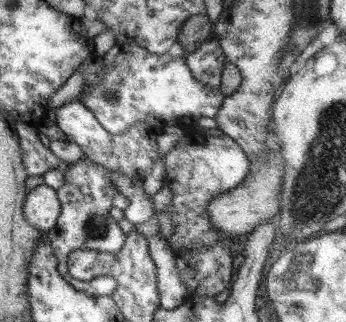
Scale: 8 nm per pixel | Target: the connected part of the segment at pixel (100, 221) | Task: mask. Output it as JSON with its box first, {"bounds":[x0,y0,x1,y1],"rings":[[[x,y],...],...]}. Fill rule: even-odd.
{"bounds":[46,156,127,297],"rings":[[[88,156],[80,158],[74,164],[68,164],[68,170],[63,172],[64,185],[56,191],[61,201],[61,213],[56,225],[46,232],[48,243],[52,245],[56,255],[60,275],[78,291],[84,291],[88,295],[108,295],[108,297],[116,291],[117,281],[113,277],[102,275],[91,281],[80,281],[69,274],[68,258],[75,249],[94,249],[101,253],[105,251],[112,254],[125,244],[127,235],[118,221],[110,216],[112,198],[120,194],[120,191],[113,187],[110,173],[112,170],[94,162]]]}

